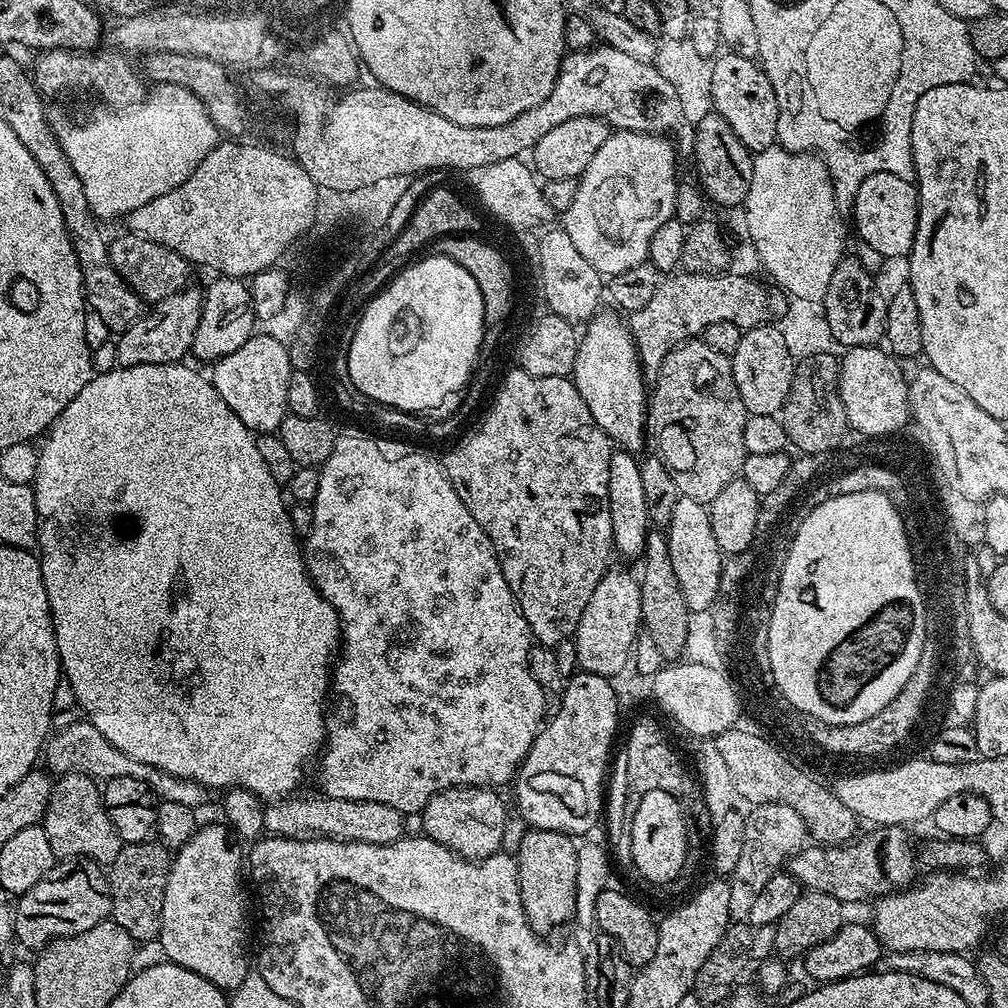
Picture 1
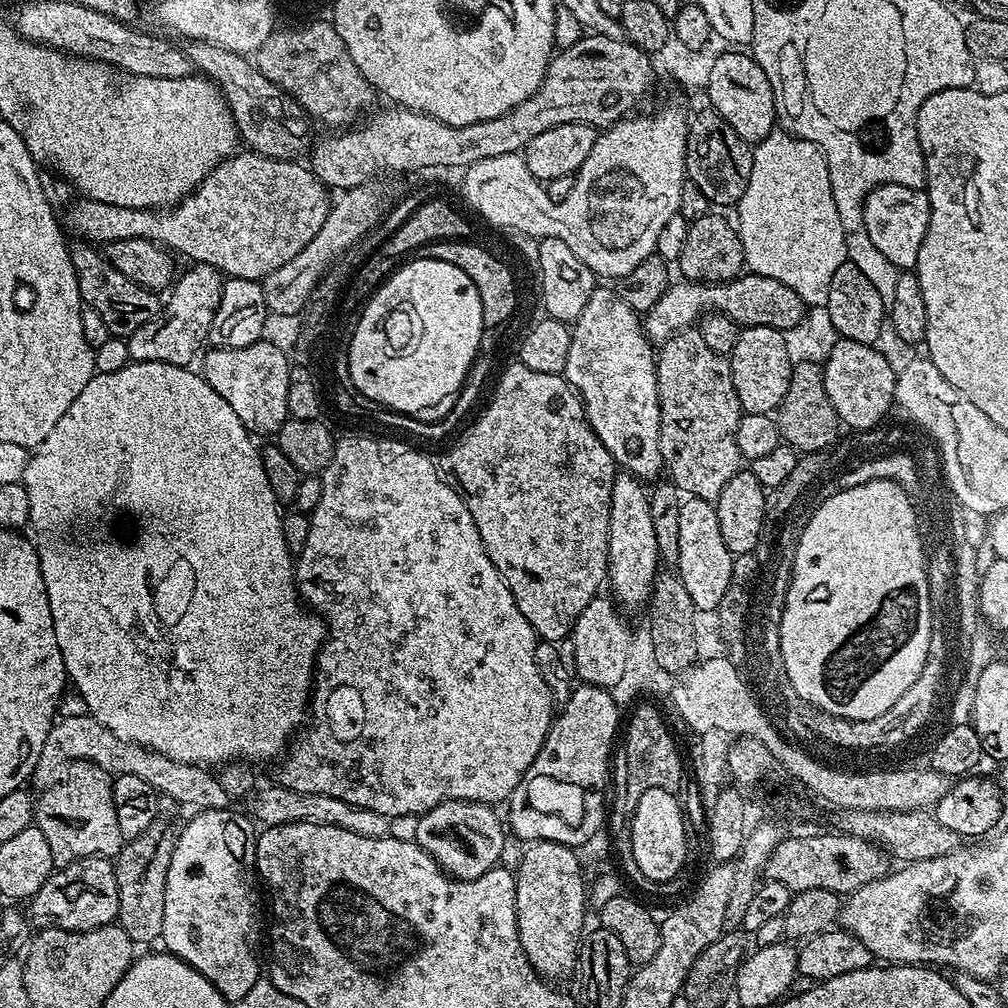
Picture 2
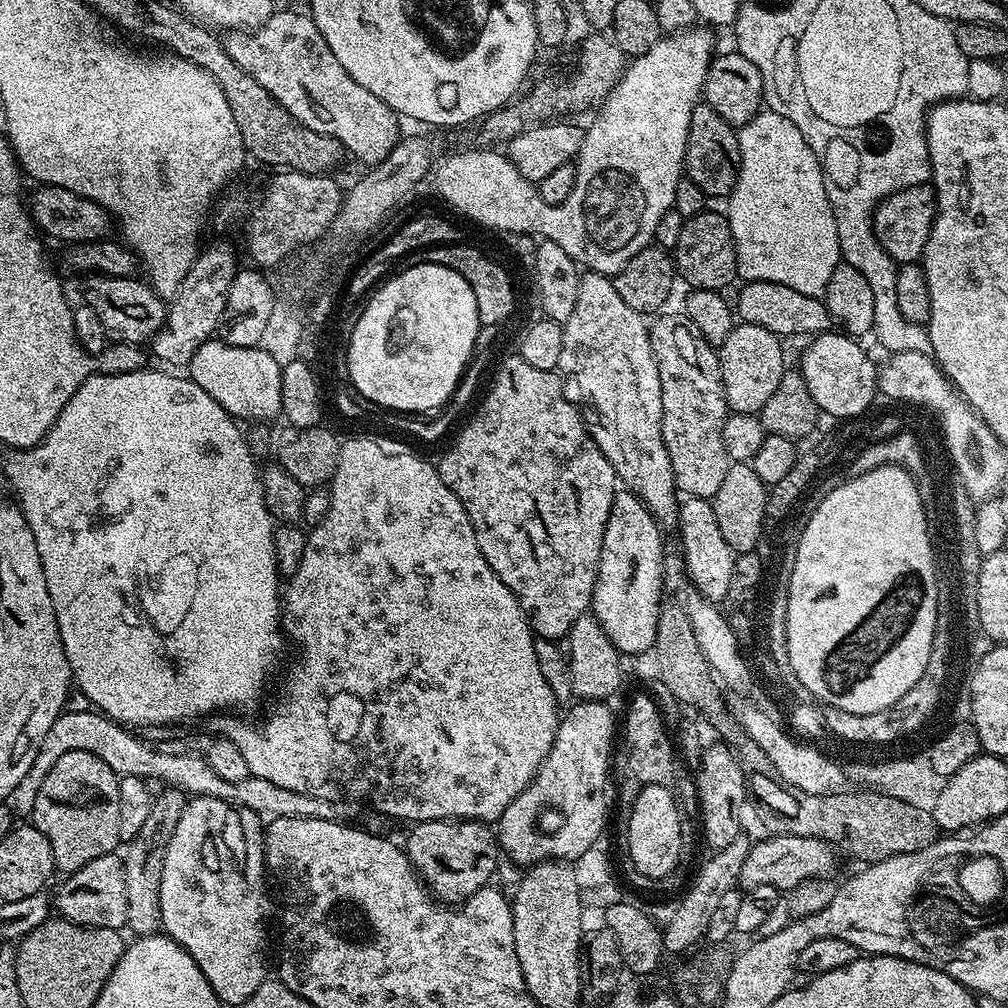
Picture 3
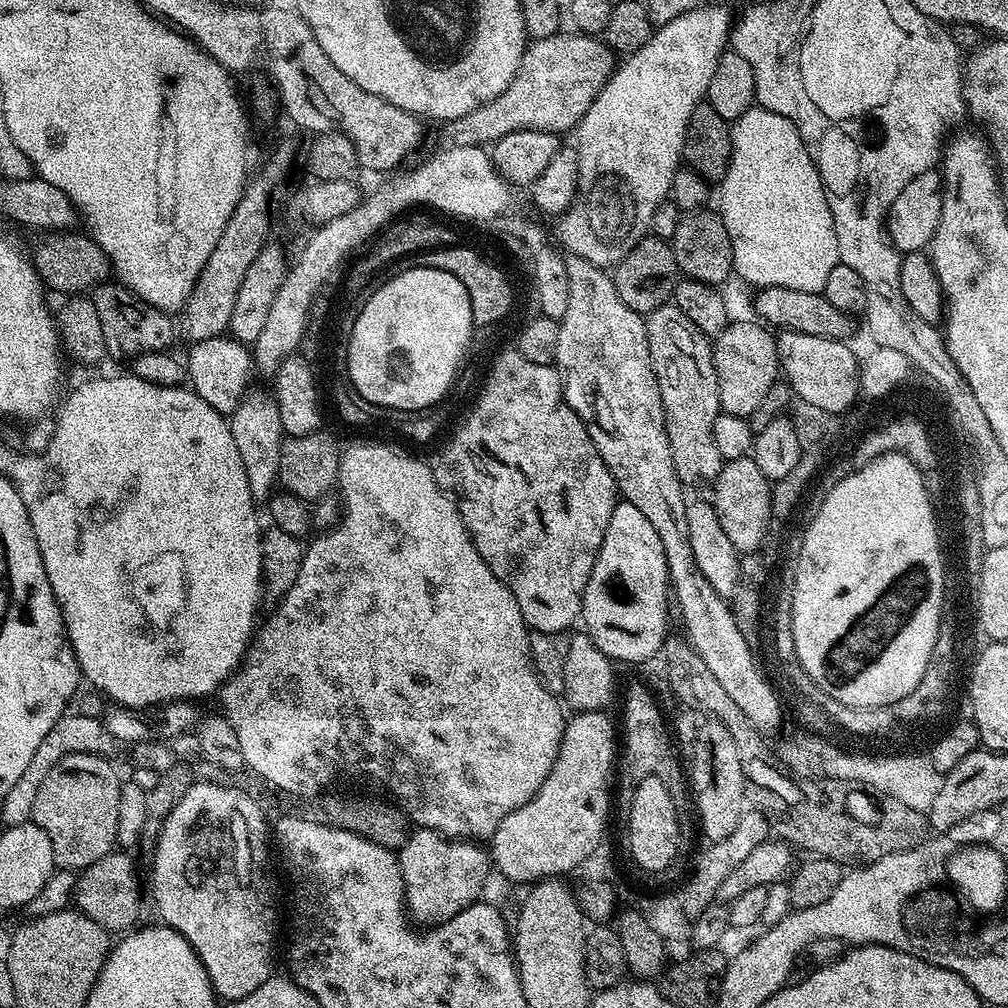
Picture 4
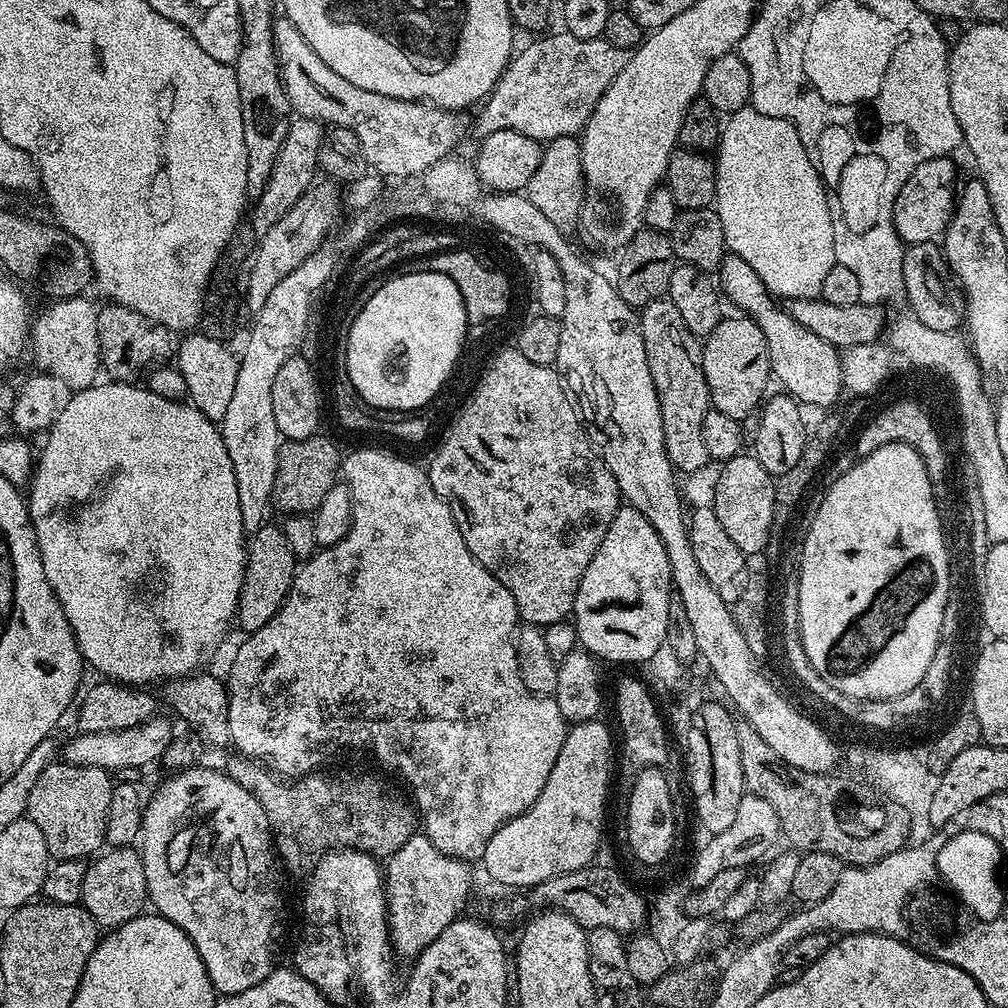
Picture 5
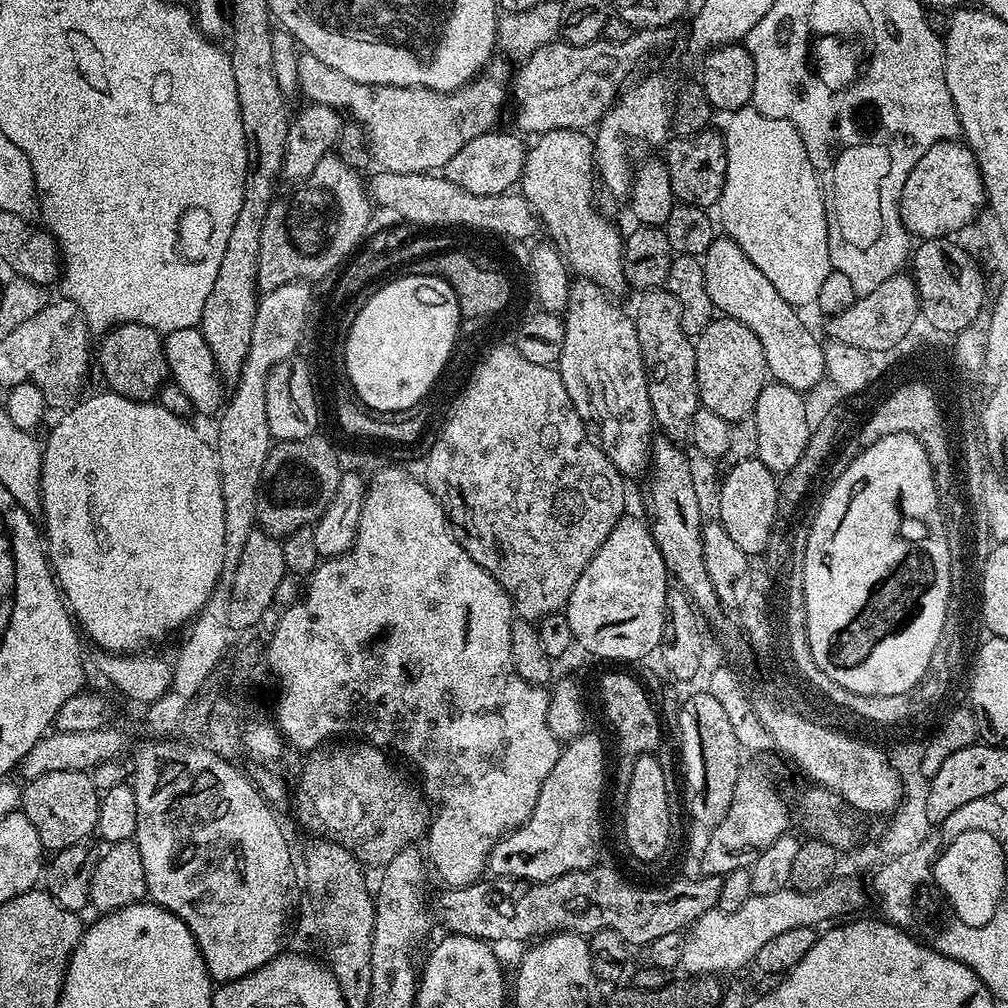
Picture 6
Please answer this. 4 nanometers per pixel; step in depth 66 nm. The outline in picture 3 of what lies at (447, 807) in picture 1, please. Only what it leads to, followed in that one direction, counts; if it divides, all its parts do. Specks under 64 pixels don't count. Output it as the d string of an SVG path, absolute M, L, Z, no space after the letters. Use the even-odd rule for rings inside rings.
M421 820L411 825L406 851L408 861L437 901L455 906L489 883L502 849L498 836L479 820Z

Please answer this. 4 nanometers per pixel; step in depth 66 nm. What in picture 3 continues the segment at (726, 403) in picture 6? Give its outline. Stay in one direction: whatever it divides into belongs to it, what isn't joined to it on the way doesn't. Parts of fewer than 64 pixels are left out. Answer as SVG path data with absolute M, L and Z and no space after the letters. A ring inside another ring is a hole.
M743 322L737 323L736 327L730 330L726 342L719 344L722 386L726 394L726 402L732 412L759 414L762 406L770 402L786 370L784 348L780 344L783 344L781 337L775 336L770 330Z

